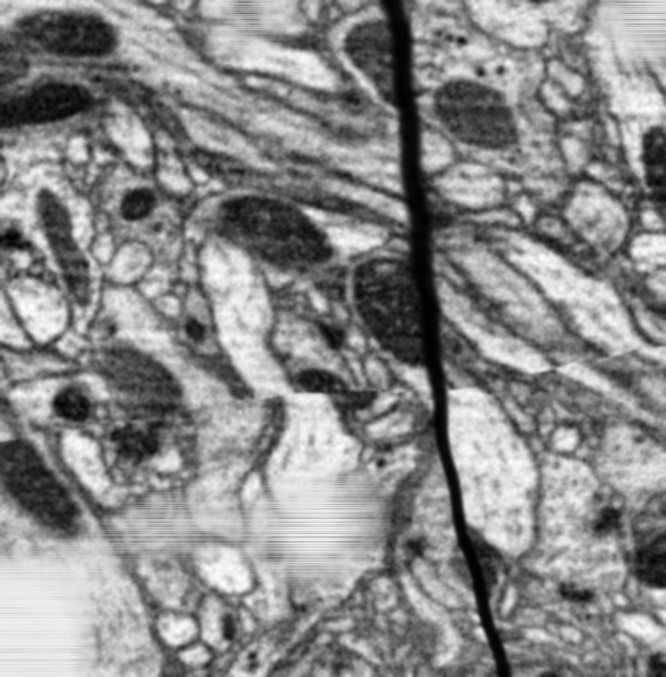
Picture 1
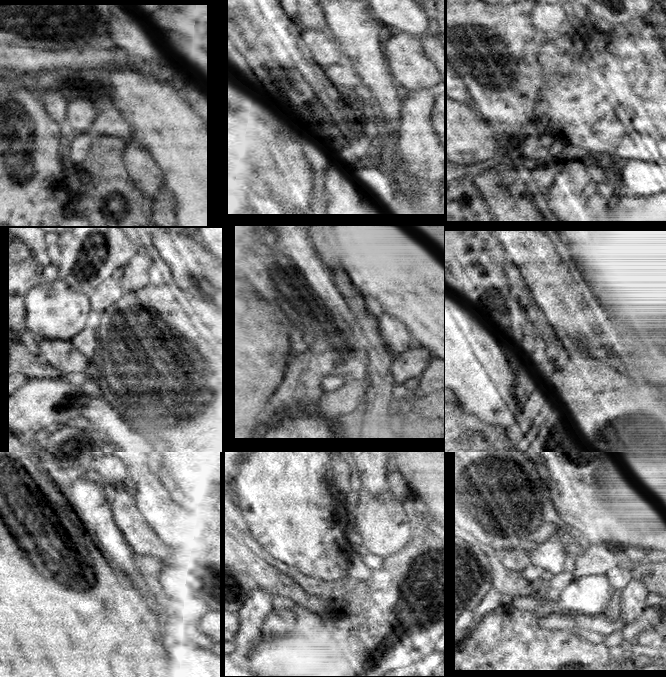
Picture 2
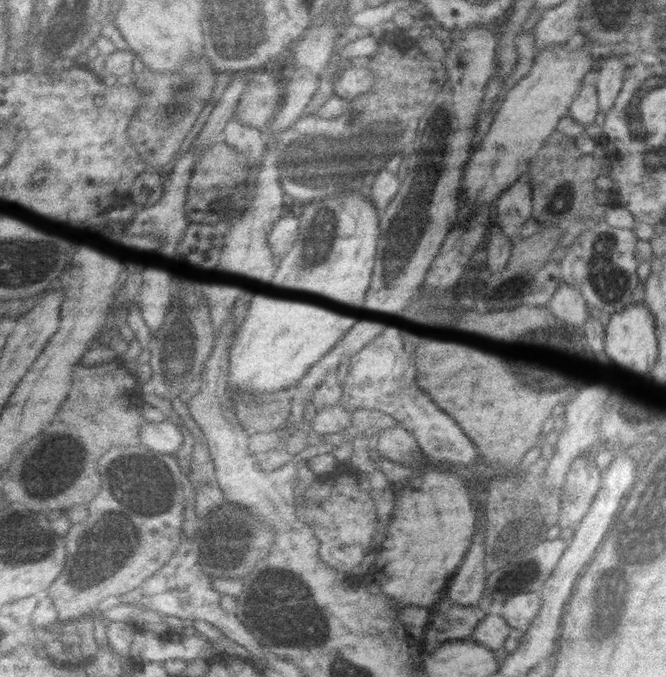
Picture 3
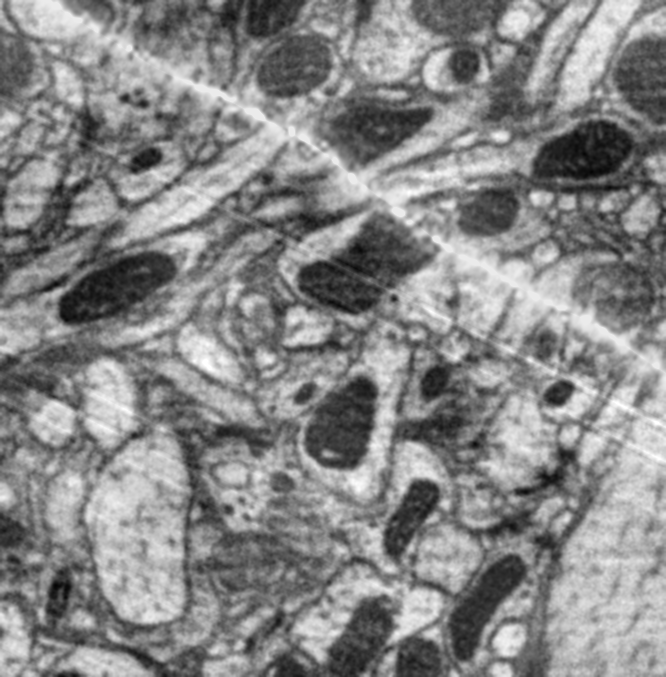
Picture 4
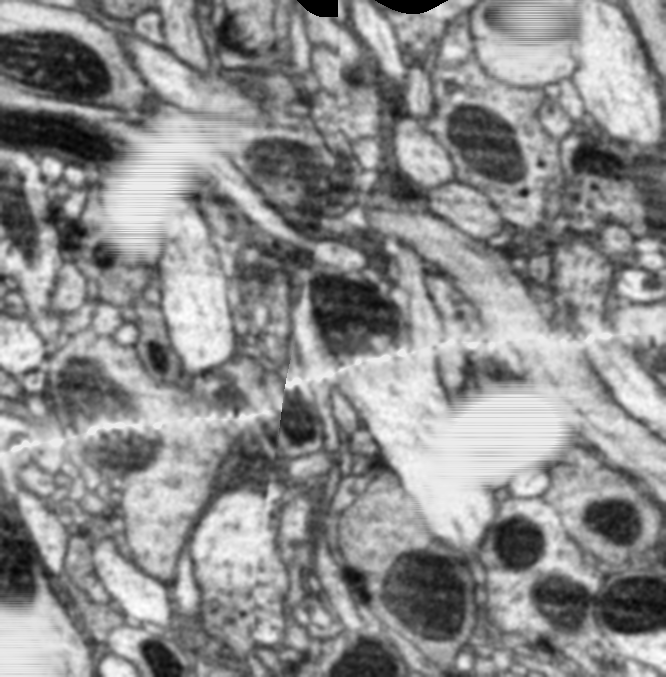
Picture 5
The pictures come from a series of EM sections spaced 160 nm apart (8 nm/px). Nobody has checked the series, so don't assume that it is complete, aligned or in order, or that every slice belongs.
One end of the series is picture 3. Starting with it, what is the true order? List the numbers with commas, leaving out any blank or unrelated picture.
3, 2, 5, 1, 4

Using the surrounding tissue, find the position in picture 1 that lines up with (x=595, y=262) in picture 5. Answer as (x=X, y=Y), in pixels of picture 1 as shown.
(x=601, y=220)

